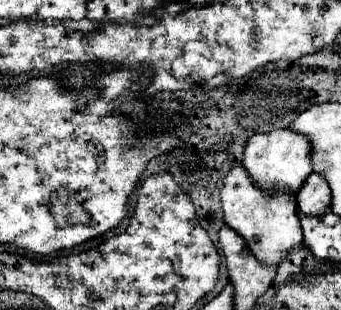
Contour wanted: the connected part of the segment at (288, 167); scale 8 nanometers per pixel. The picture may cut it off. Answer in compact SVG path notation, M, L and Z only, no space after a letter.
M276 129L270 133L252 135L246 143L242 167L248 173L250 181L266 195L290 193L296 195L306 177L312 173L308 165L308 143L302 135L292 135L288 129Z

